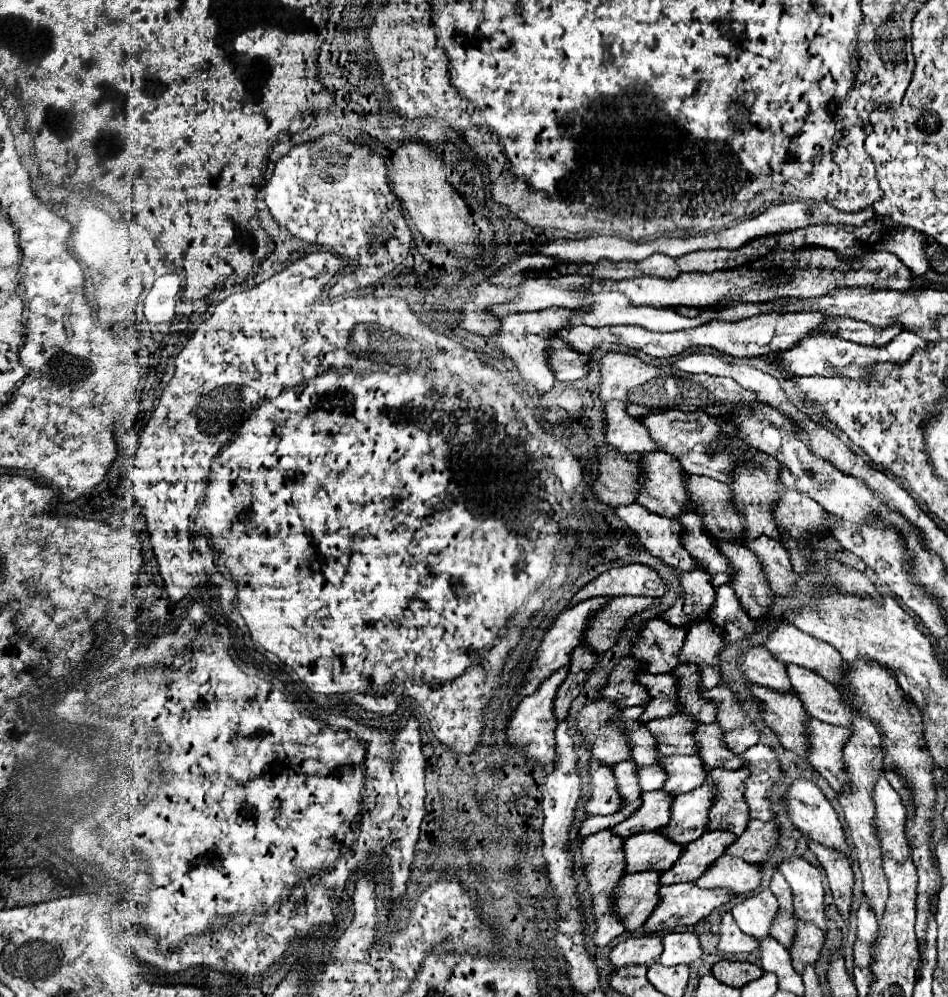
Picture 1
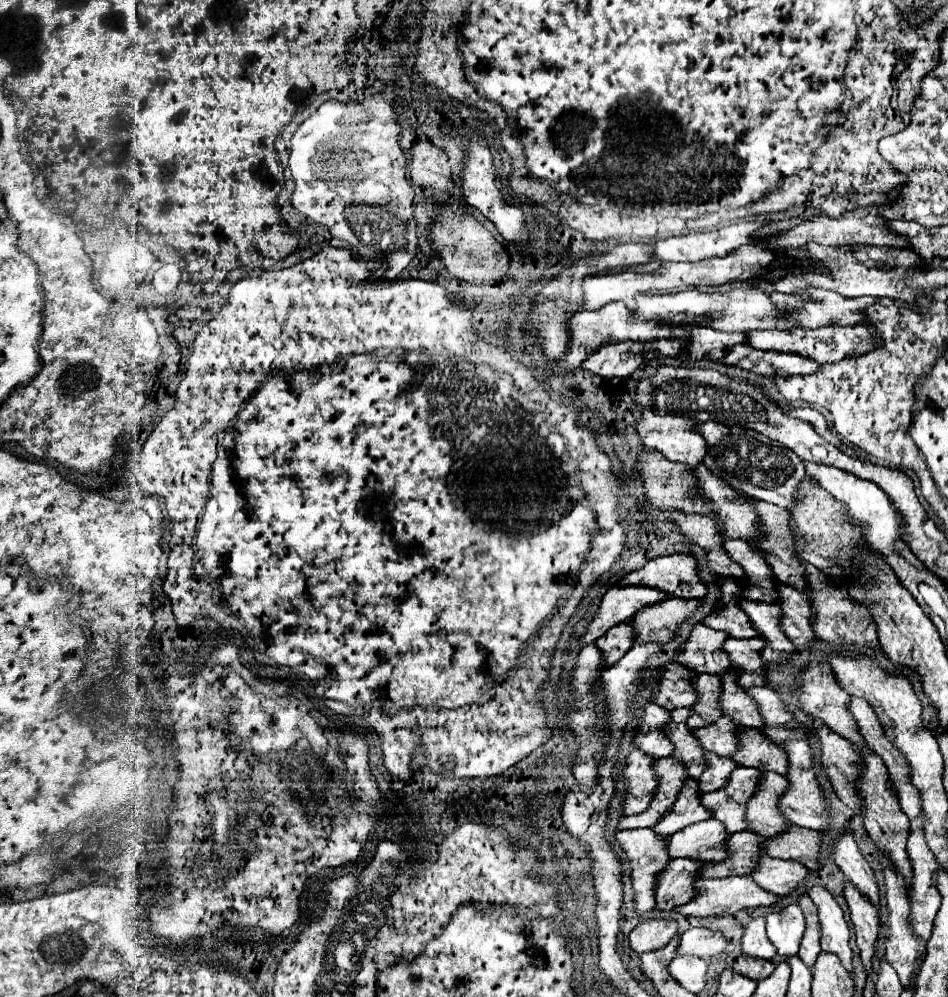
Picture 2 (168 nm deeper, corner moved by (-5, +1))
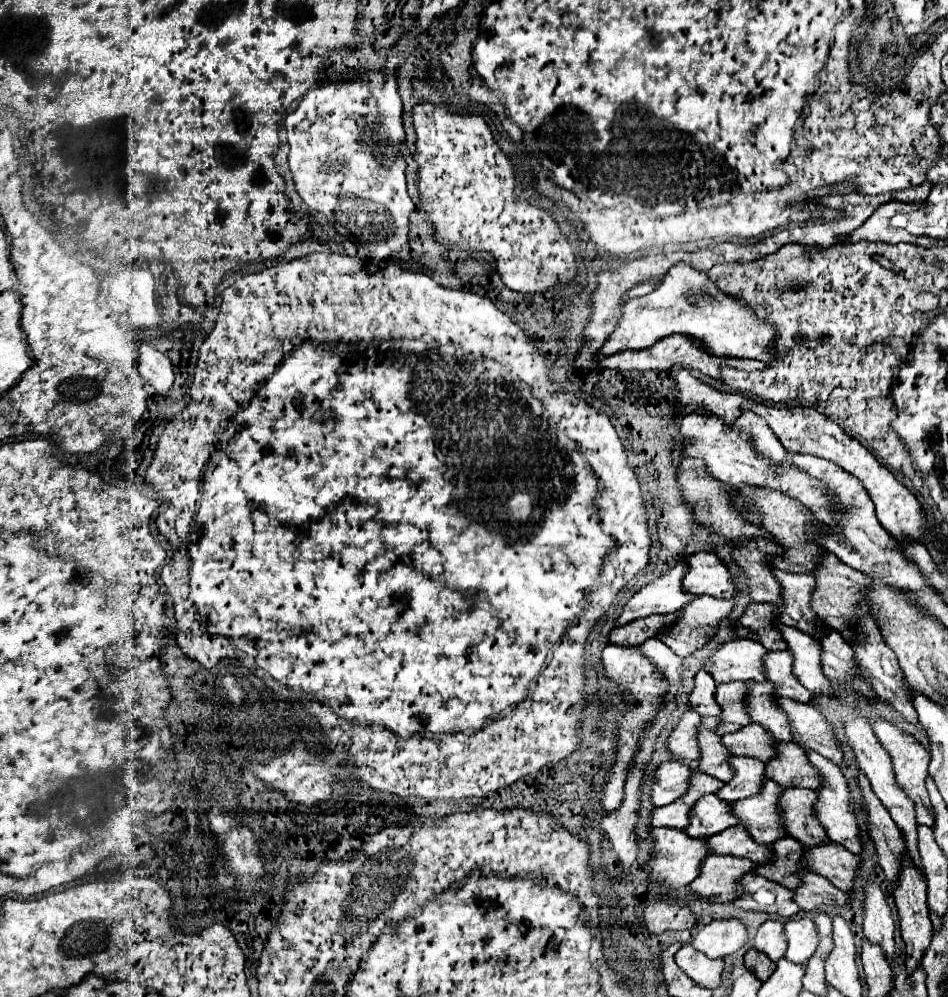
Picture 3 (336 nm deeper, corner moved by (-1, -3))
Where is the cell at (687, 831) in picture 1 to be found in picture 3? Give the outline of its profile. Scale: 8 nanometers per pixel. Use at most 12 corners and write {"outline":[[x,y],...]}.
{"outline":[[764,778],[758,794],[732,804],[756,844],[784,836],[776,820],[782,786]]}

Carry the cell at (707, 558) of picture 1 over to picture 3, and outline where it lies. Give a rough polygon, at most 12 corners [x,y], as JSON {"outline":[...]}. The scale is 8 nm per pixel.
{"outline":[[772,566],[784,604],[778,606],[784,624],[816,632],[808,608],[812,576],[792,574]]}

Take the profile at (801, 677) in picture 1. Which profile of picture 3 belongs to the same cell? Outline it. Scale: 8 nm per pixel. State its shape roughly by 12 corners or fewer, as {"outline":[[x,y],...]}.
{"outline":[[888,720],[870,726],[894,764],[900,790],[916,806],[916,822],[932,826],[924,780],[928,750]]}

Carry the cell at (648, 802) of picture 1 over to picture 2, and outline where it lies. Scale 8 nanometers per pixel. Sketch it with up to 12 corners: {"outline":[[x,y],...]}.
{"outline":[[696,780],[684,784],[676,804],[654,826],[670,836],[712,814],[700,804]]}

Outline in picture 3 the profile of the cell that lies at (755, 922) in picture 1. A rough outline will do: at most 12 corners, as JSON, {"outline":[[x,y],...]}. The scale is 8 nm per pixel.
{"outline":[[808,916],[786,920],[784,958],[804,964],[816,950]]}

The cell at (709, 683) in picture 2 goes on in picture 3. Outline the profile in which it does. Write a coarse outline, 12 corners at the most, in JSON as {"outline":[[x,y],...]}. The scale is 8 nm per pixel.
{"outline":[[744,682],[716,686],[720,734],[750,724]]}

